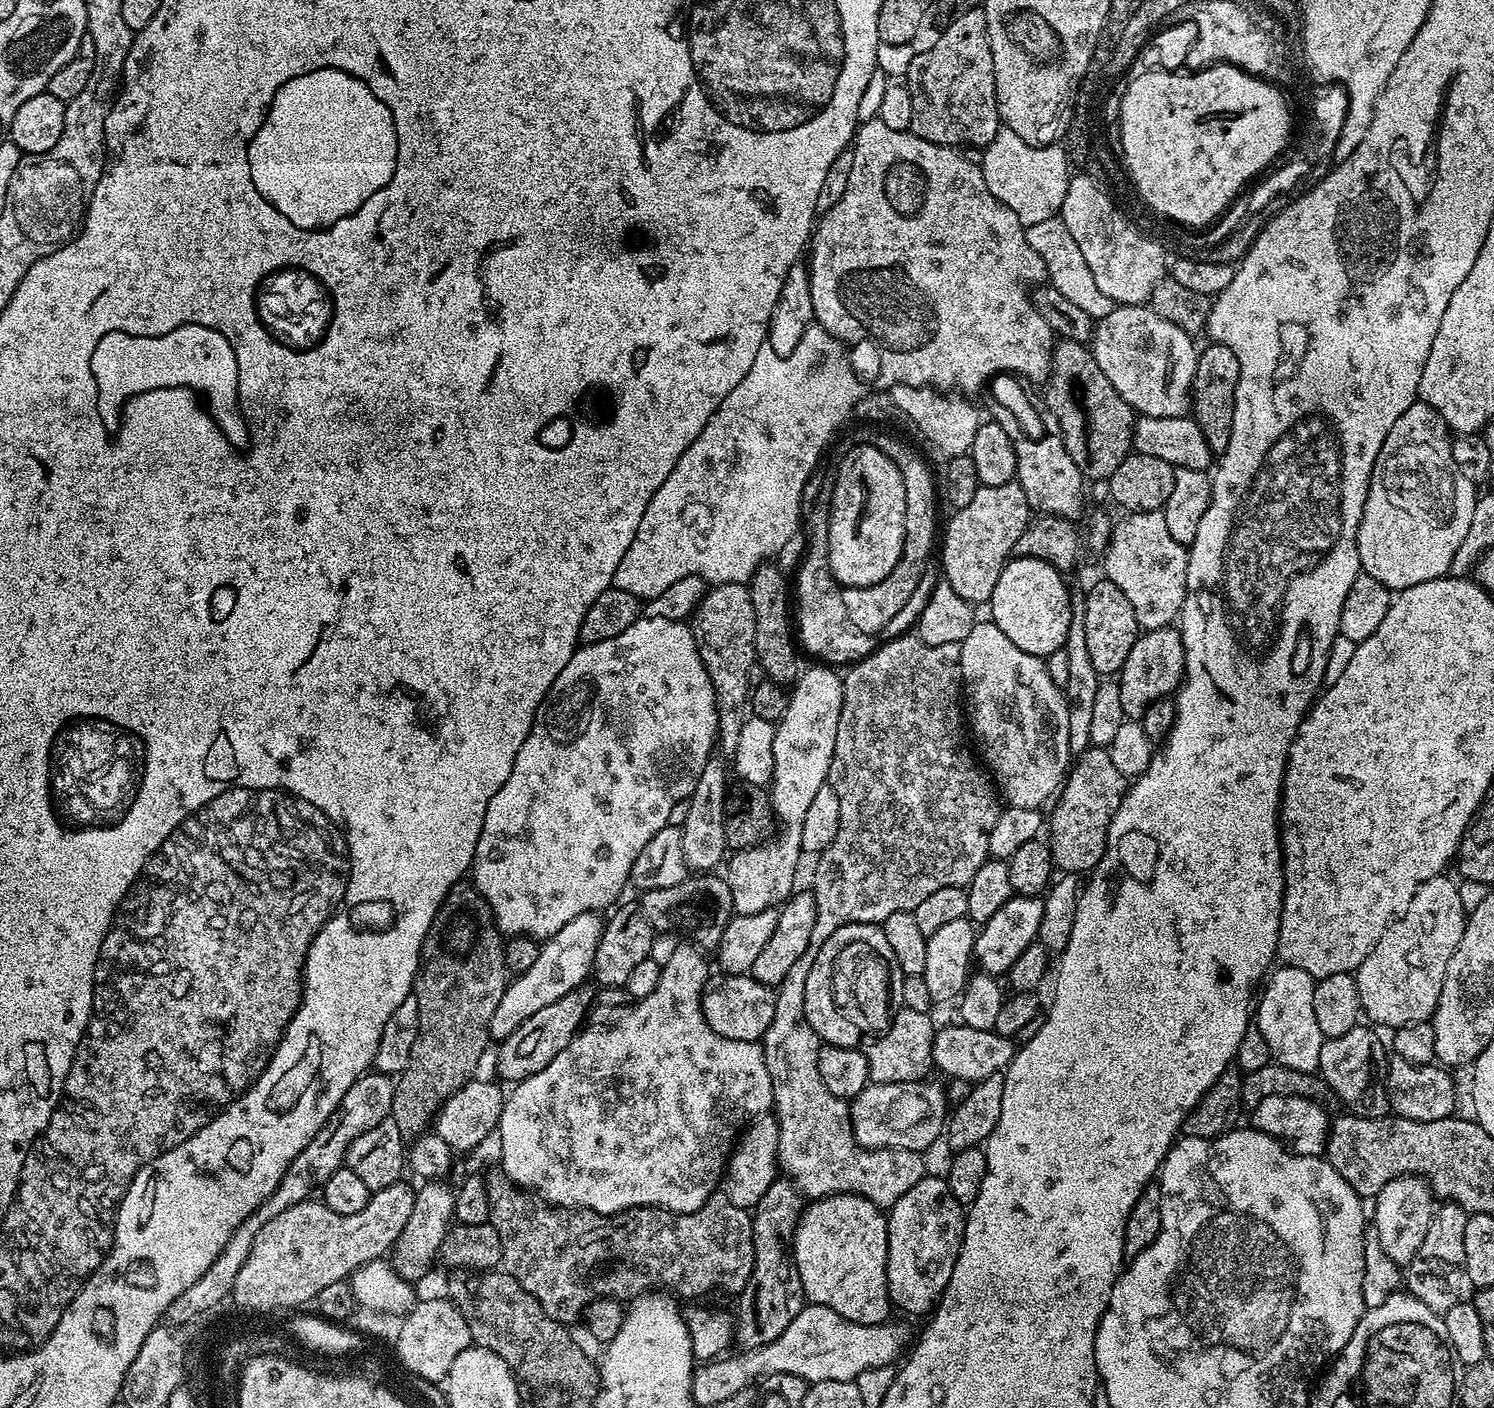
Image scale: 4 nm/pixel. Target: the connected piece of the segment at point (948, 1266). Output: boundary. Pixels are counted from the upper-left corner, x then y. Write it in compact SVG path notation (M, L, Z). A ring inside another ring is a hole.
M924 1175L898 1202L894 1202L888 1218L888 1257L886 1282L888 1299L897 1309L912 1316L931 1313L940 1295L954 1274L960 1247L964 1241L965 1205L950 1194L948 1181L942 1177Z

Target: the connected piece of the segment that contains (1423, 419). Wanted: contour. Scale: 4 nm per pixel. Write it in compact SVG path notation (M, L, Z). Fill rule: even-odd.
M1417 402L1398 418L1398 422L1394 422L1394 426L1390 426L1390 434L1386 434L1386 442L1382 442L1382 450L1378 450L1368 483L1366 506L1362 510L1362 522L1358 526L1358 558L1363 575L1382 582L1382 586L1399 590L1447 576L1458 546L1469 533L1478 488L1466 478L1466 474L1462 474L1462 470L1458 470L1452 442L1449 426L1438 410Z

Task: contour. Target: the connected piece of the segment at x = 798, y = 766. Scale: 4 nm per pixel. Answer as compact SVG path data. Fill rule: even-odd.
M832 666L816 667L820 668L805 667L799 673L791 685L784 717L776 724L770 795L778 827L771 840L733 851L726 860L726 879L733 895L733 906L739 914L758 914L767 908L776 908L797 887L796 867L802 857L802 818L806 818L814 794L828 783L834 738L838 738L838 718L844 701L841 673Z

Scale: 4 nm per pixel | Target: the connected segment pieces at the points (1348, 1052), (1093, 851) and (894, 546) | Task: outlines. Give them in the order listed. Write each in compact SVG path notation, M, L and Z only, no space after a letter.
M1357 1026L1347 1030L1346 1034L1325 1039L1322 1054L1318 1054L1320 1063L1318 1072L1331 1095L1337 1096L1353 1116L1362 1118L1382 1118L1389 1115L1388 1097L1376 1089L1376 1059L1379 1058L1380 1040L1371 1032L1371 1027Z
M1090 746L1075 757L1070 771L1058 792L1060 801L1046 824L1046 843L1052 850L1053 865L1061 873L1091 873L1098 866L1108 845L1110 822L1130 787L1121 771L1114 766L1107 747Z
M859 448L857 452L845 451L841 456L840 469L834 472L832 502L828 509L828 569L836 583L844 588L865 588L882 582L882 578L894 570L902 554L908 517L906 486L898 466L880 450L872 452L872 448Z

